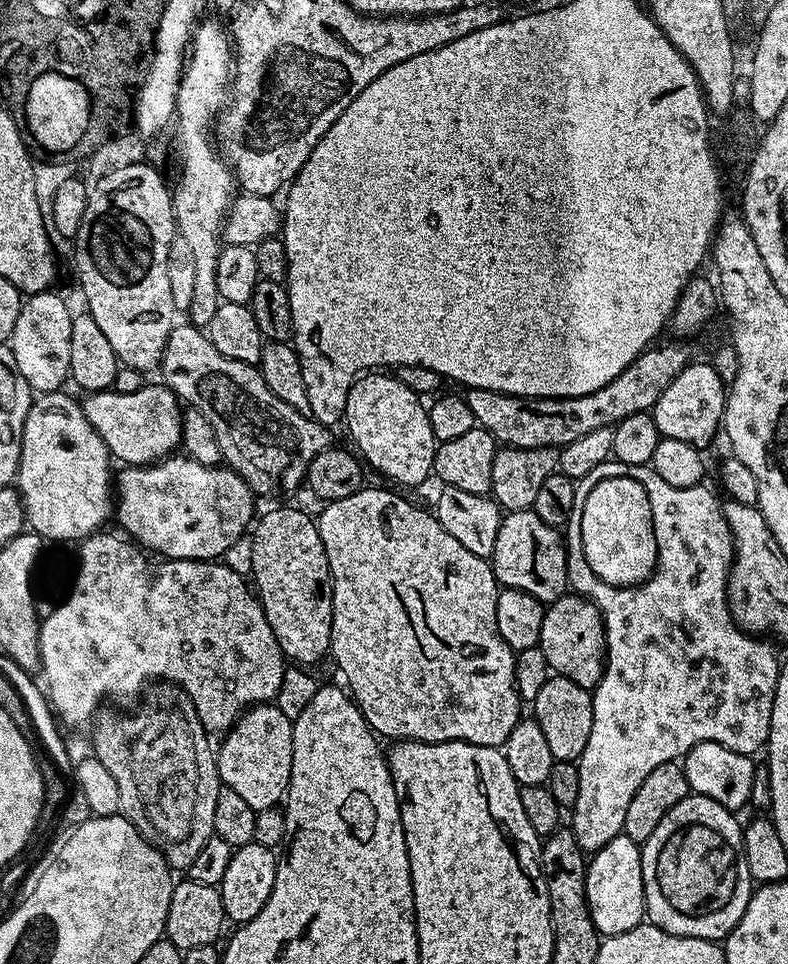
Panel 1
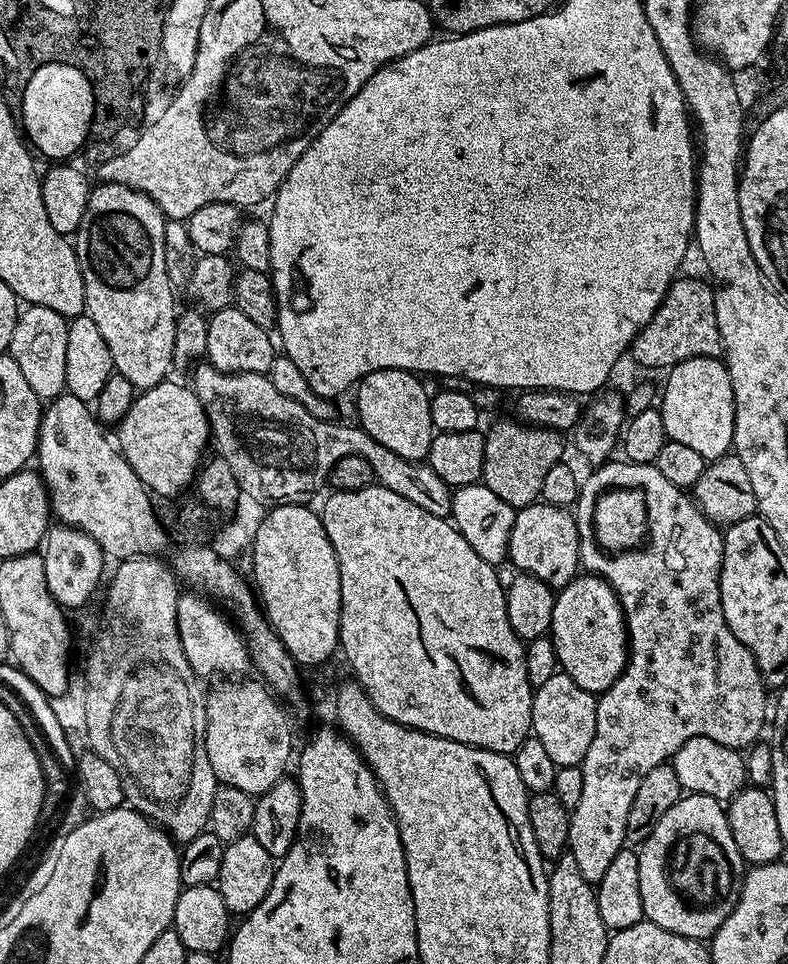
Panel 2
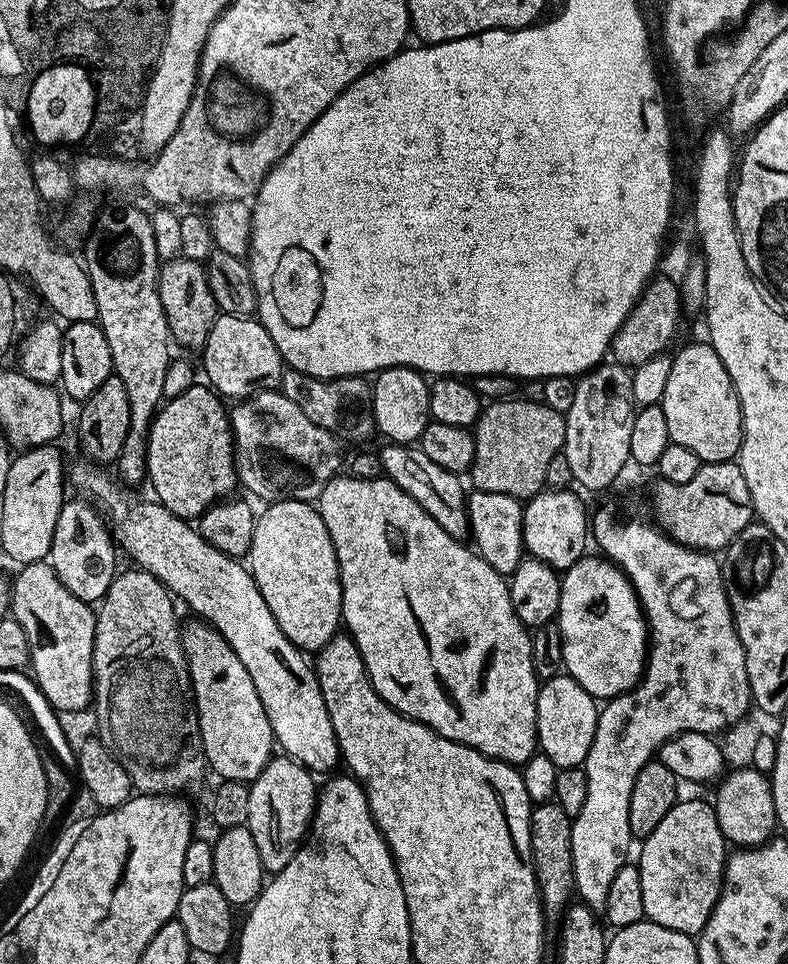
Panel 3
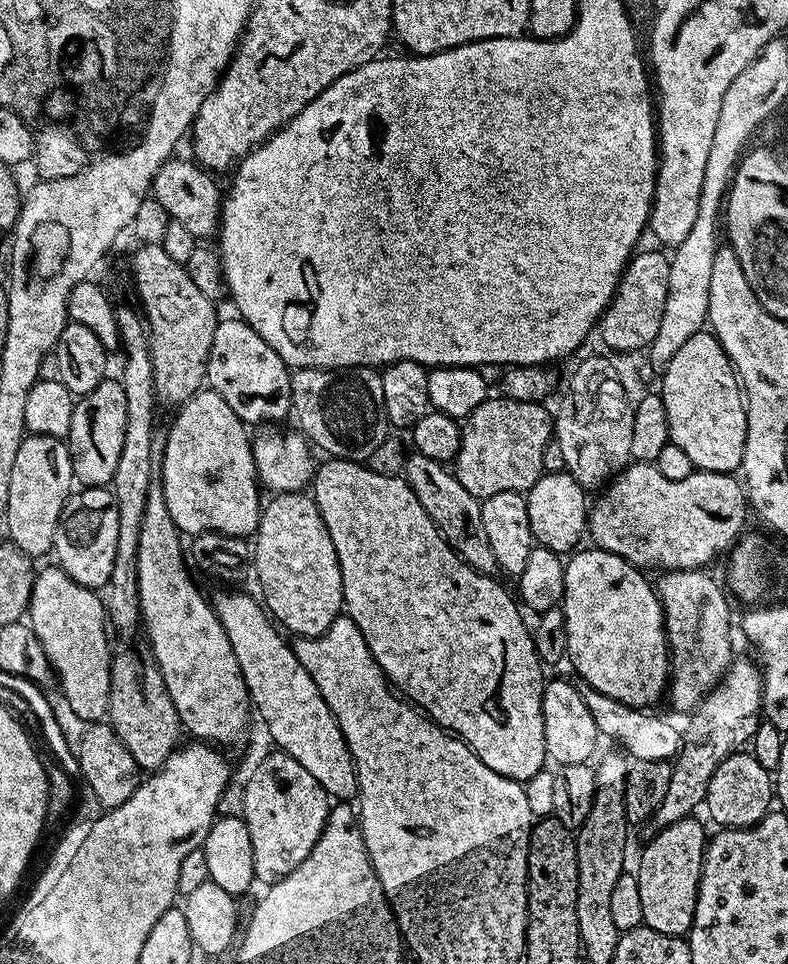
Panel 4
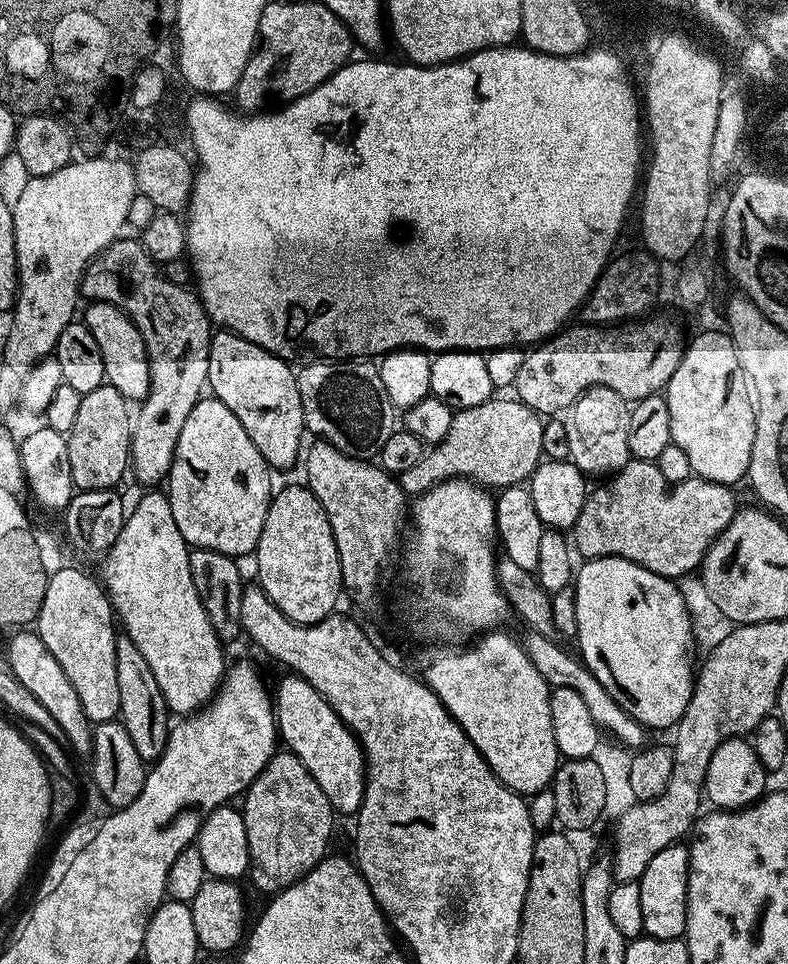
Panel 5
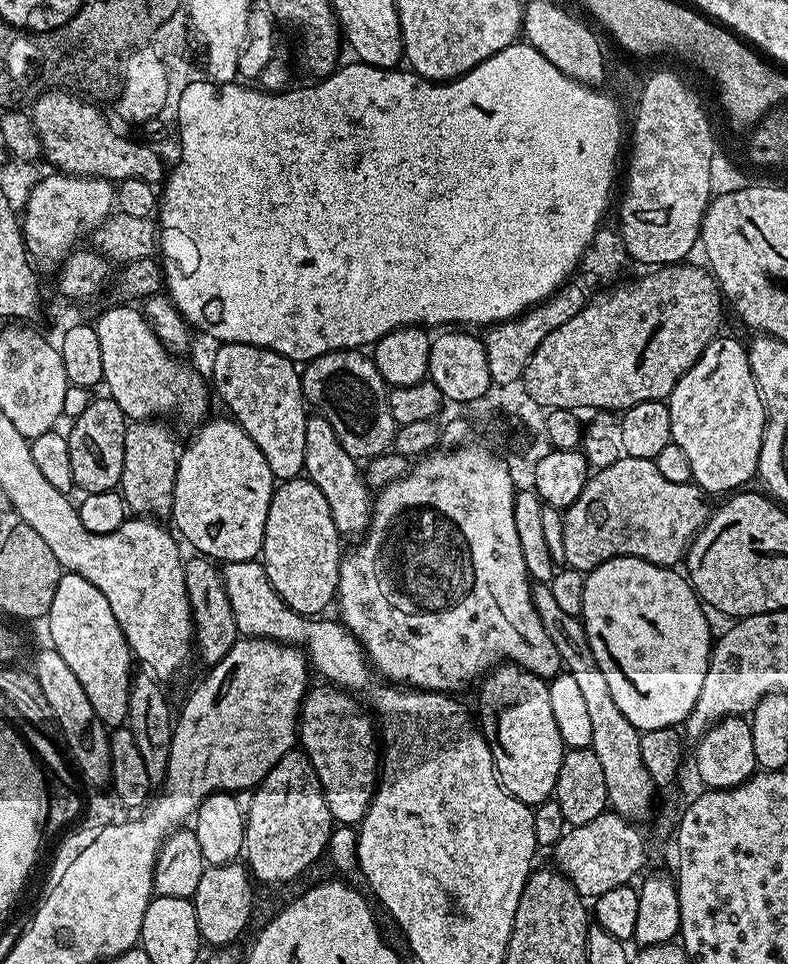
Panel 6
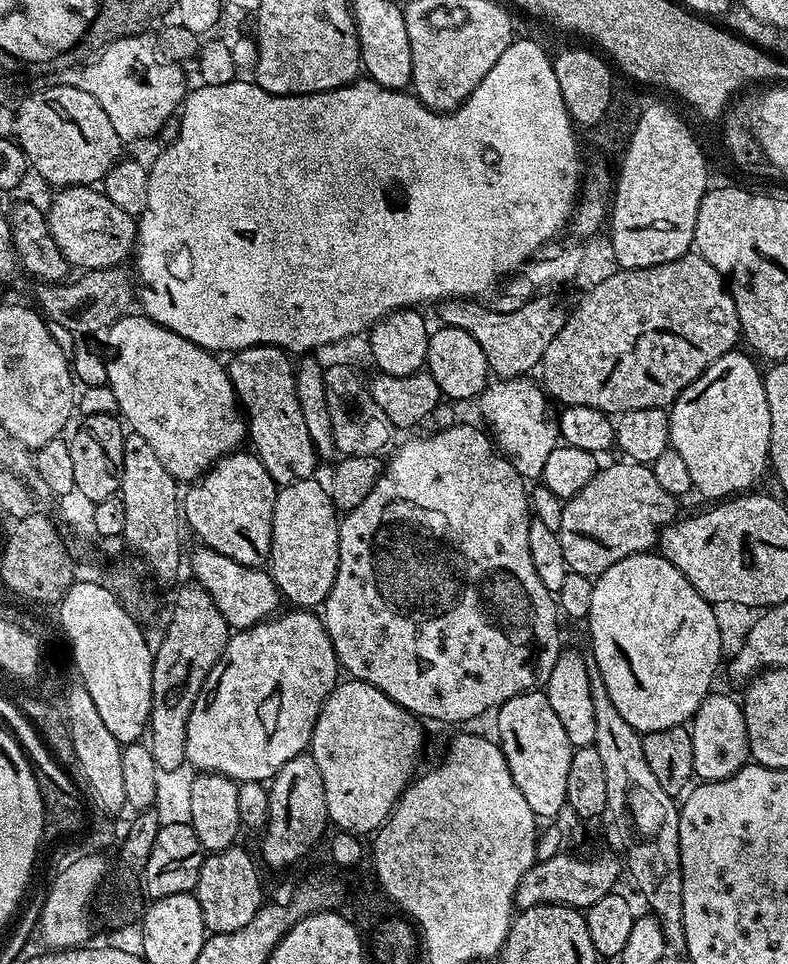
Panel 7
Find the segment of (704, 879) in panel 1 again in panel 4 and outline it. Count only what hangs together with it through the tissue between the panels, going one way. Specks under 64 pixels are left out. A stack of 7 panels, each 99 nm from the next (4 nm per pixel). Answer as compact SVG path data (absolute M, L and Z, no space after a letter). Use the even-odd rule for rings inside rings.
M696 818L665 824L659 831L645 846L640 856L640 865L634 868L638 891L642 897L643 927L658 930L658 934L684 938L694 922L706 835Z

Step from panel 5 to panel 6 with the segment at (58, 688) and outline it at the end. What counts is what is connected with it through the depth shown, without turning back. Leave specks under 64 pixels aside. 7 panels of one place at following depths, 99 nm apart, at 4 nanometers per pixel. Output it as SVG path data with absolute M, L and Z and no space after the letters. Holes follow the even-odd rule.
M45 646L37 654L34 680L41 686L41 694L45 696L48 703L51 719L53 721L56 719L60 723L60 732L68 743L67 751L70 753L75 771L81 777L84 775L90 783L94 784L92 786L107 785L112 779L109 729L98 718L98 714L94 714L94 706L90 706L90 698L86 698L86 690L82 690L82 682L74 678L70 666L66 666L62 654L58 654L55 648Z

